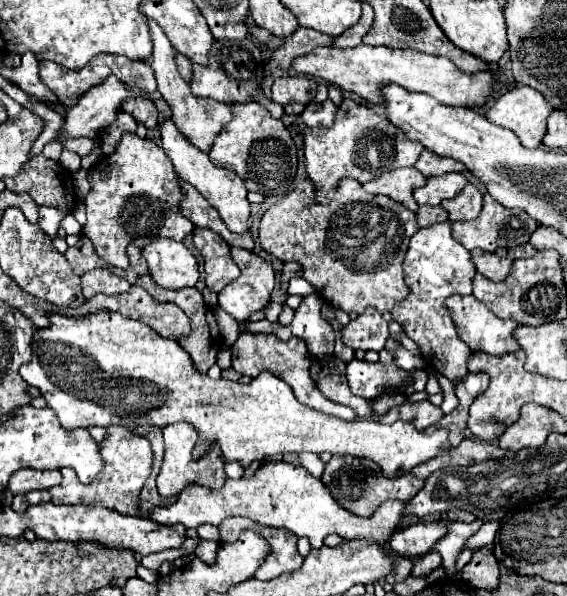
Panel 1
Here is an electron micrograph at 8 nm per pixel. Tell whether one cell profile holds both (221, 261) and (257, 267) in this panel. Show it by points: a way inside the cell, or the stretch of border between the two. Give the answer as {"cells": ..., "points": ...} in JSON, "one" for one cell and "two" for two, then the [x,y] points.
{"cells":"two","points":[[218,293],[241,274],[238,265],[232,258],[231,247]]}

